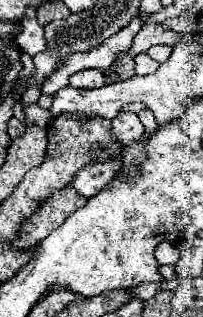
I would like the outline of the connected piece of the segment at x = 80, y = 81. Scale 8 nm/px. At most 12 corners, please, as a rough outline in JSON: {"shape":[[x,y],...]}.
{"shape":[[81,70],[73,74],[73,88],[87,90],[105,86],[101,70]]}

